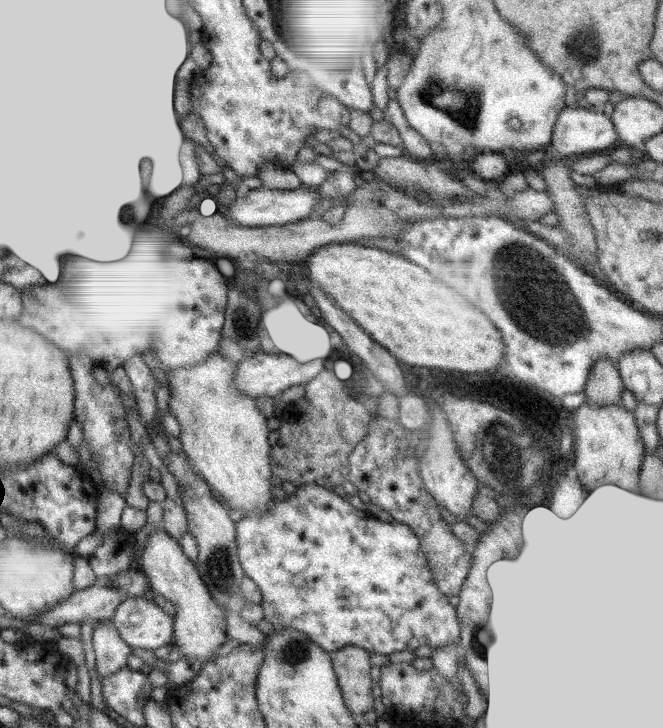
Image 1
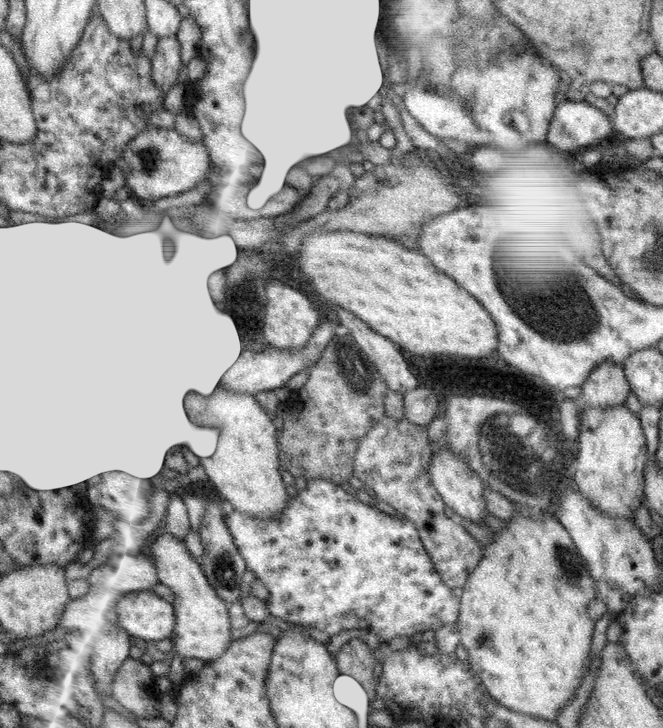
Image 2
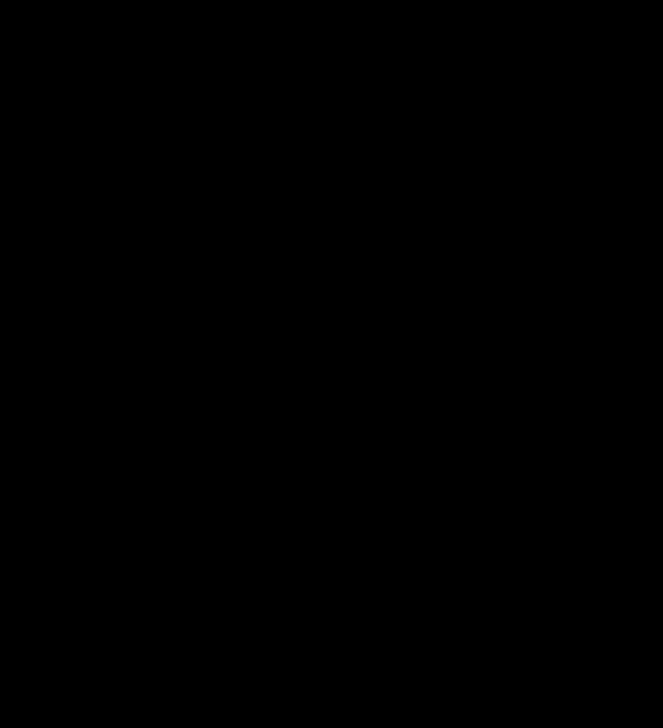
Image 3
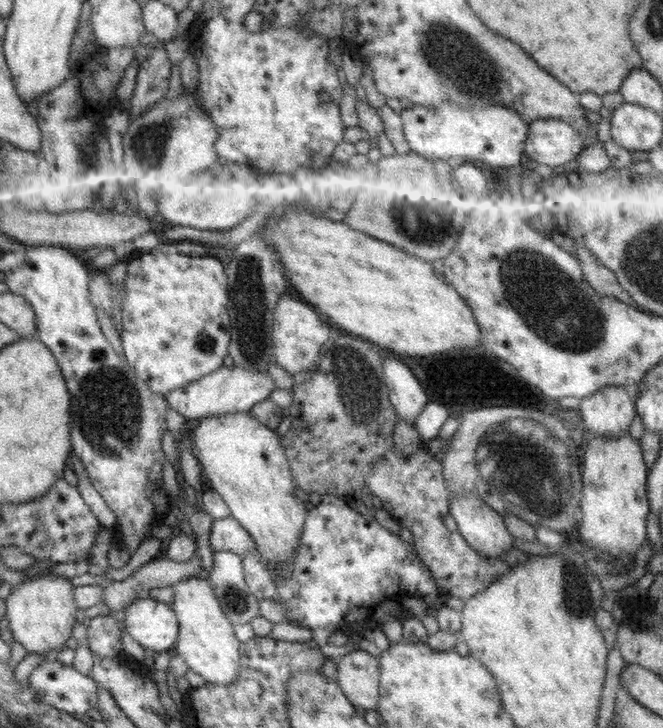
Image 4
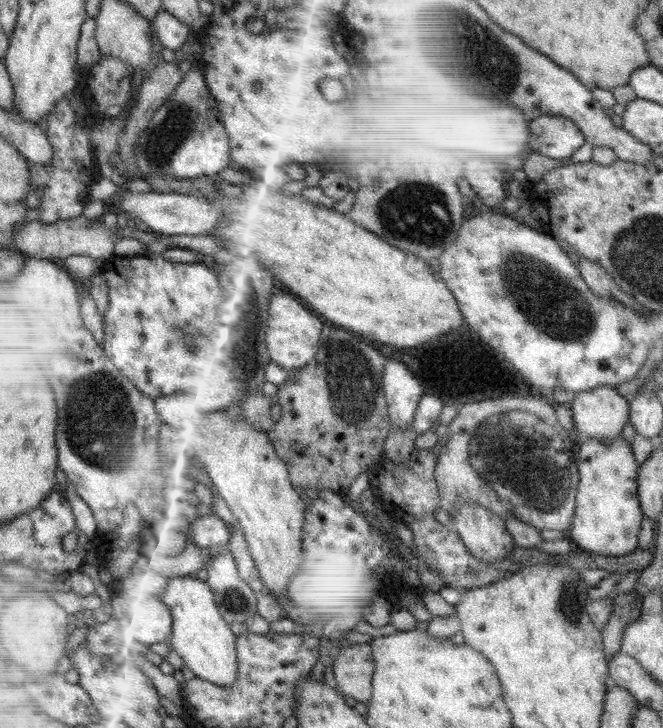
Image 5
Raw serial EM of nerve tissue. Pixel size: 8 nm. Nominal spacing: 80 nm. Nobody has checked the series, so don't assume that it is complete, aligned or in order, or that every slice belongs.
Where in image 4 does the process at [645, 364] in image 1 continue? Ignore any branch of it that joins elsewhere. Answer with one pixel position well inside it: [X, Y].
[662, 383]

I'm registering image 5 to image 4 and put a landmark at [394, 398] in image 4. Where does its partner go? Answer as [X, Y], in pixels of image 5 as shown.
[388, 391]

